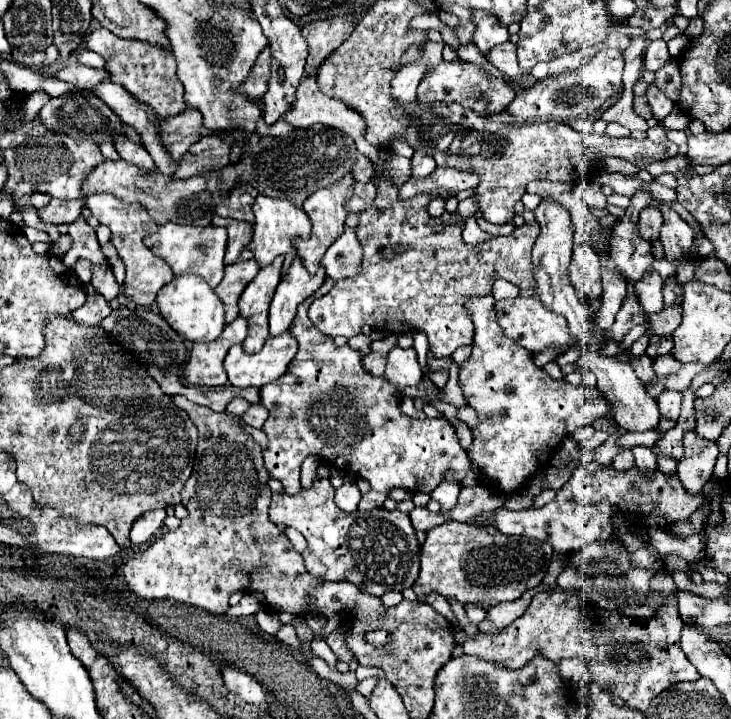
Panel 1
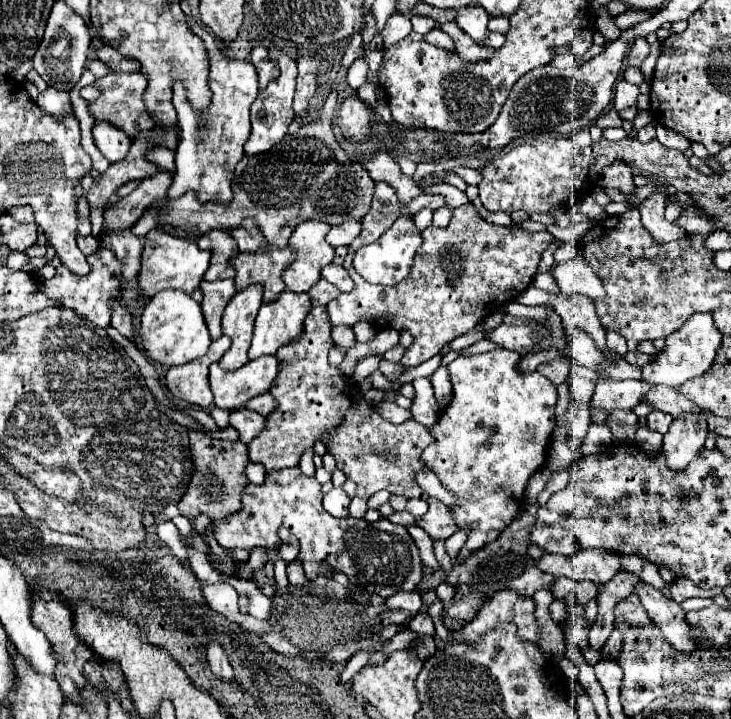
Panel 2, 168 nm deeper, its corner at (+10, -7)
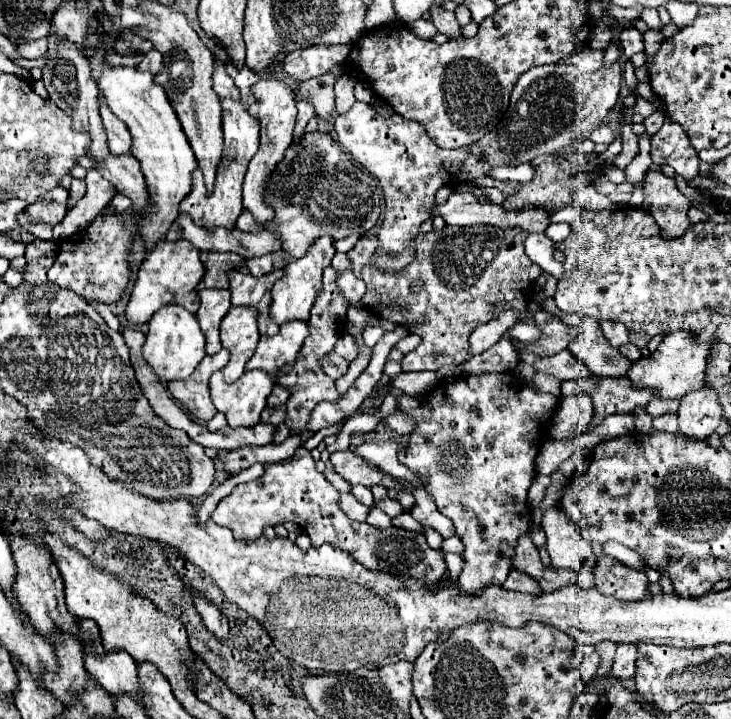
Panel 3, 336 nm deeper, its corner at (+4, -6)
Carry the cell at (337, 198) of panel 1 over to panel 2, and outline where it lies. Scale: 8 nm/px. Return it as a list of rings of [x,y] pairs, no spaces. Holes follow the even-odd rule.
[[[304,221],[294,229],[290,247],[296,251],[296,259],[282,275],[286,291],[308,293],[308,289],[320,279],[320,269],[326,263],[332,263],[334,247],[324,239],[328,231],[330,227],[322,221]]]

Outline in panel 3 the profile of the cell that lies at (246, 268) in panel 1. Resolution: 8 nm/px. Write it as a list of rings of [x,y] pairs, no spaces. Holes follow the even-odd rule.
[[[200,290],[200,308],[196,312],[200,328],[204,330],[208,350],[206,354],[216,354],[222,348],[220,342],[220,322],[230,310],[230,290]]]

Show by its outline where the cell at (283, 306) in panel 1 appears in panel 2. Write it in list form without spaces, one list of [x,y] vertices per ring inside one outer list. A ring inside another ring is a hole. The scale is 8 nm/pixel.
[[[284,291],[274,303],[262,305],[258,311],[258,317],[256,317],[254,337],[252,337],[252,347],[248,351],[248,359],[252,361],[252,359],[258,359],[262,355],[276,355],[276,351],[280,347],[296,341],[304,329],[304,319],[308,313],[310,313],[310,299],[306,293]]]

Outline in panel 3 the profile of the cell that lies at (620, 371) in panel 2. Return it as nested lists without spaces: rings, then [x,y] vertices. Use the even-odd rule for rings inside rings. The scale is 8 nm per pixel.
[[[582,316],[580,326],[582,334],[576,334],[568,348],[590,368],[592,374],[600,378],[624,378],[632,362],[606,342],[598,320]]]

